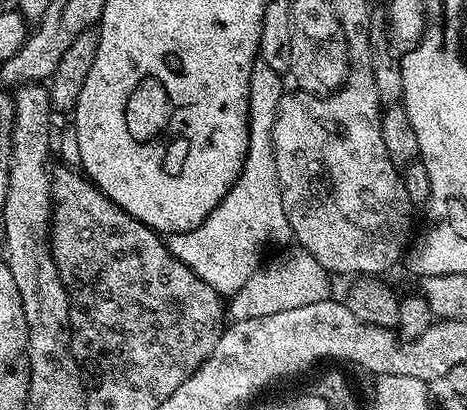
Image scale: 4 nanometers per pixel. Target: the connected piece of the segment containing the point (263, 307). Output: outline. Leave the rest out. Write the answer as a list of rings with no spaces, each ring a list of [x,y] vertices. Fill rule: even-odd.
[[[295,251],[295,256],[286,260],[283,268],[263,267],[252,274],[252,278],[228,300],[228,316],[231,321],[248,318],[264,318],[264,314],[280,314],[280,310],[296,310],[296,306],[308,306],[320,302],[331,295],[331,273],[316,262],[307,252]]]

